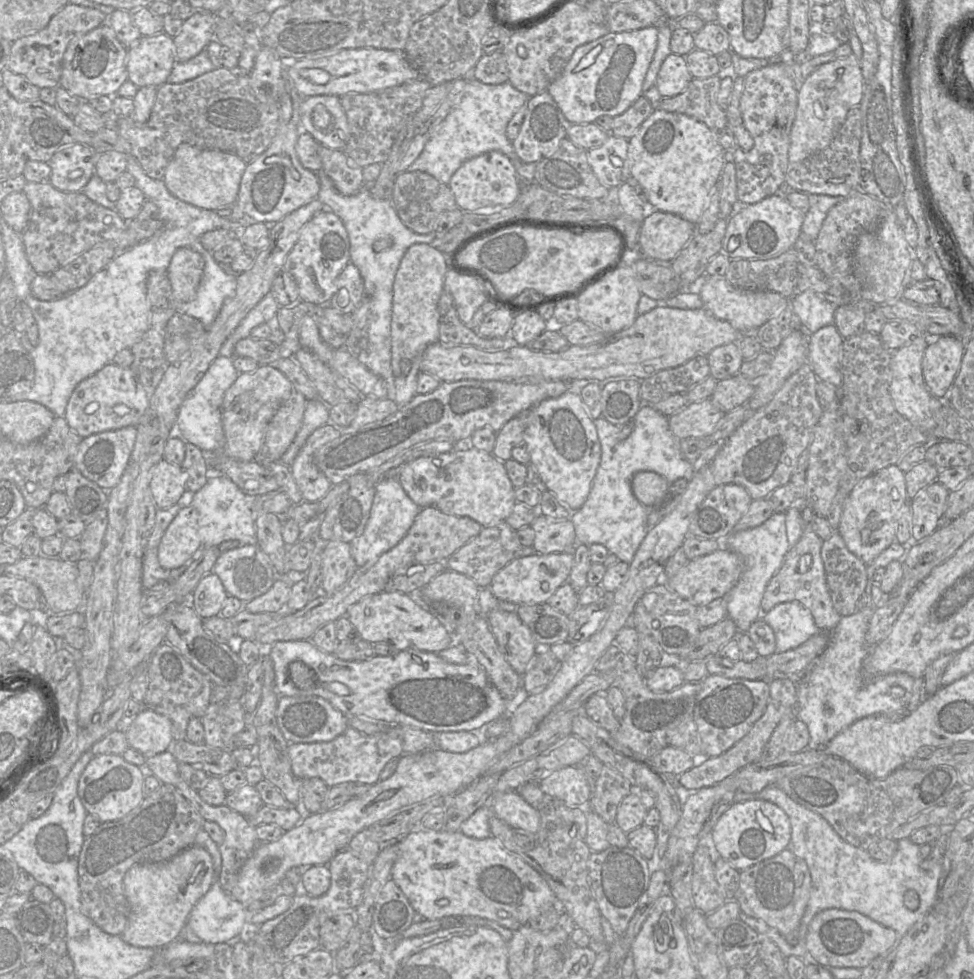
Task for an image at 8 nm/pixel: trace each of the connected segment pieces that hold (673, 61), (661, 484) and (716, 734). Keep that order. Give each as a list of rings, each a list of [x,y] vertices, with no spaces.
[[[671,53],[661,65],[655,87],[662,98],[672,98],[682,93],[692,79],[685,57]]]
[[[639,471],[632,478],[632,490],[637,500],[651,509],[662,505],[668,498],[670,483],[653,471]]]
[[[708,674],[699,683],[694,722],[700,736],[704,758],[711,758],[731,748],[763,715],[770,697],[770,684],[767,679],[747,680],[717,674]]]

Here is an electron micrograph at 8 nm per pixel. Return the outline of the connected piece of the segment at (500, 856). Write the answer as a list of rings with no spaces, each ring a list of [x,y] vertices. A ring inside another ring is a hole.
[[[420,829],[418,831],[409,833],[401,838],[399,841],[399,856],[394,863],[391,870],[391,878],[402,890],[405,896],[408,898],[413,909],[425,917],[427,920],[437,920],[443,917],[449,916],[472,916],[489,919],[497,922],[499,925],[508,928],[512,931],[519,929],[522,925],[528,924],[529,919],[538,916],[541,912],[549,908],[550,906],[558,906],[558,901],[549,887],[545,879],[529,864],[527,864],[521,857],[510,852],[506,849],[500,841],[494,837],[488,837],[485,839],[474,839],[465,836],[461,831],[448,832],[446,830],[433,831],[428,829]],[[504,911],[507,913],[506,917],[502,917],[499,912]]]

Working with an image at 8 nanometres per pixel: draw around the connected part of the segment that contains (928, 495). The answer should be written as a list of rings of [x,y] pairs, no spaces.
[[[935,481],[910,500],[912,538],[915,541],[922,541],[940,527],[949,492],[943,484]]]

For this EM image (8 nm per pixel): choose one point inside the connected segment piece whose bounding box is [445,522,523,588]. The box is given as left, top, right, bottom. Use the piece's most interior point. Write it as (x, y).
(494, 547)

